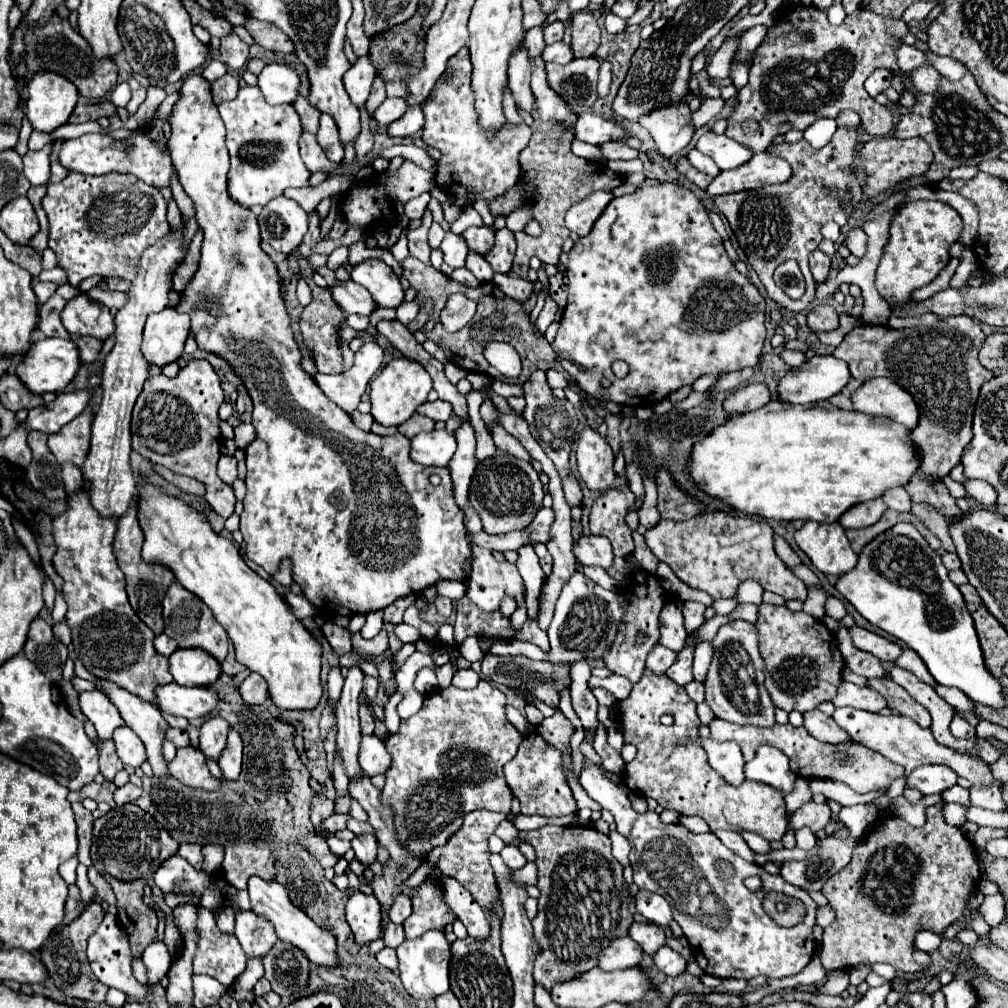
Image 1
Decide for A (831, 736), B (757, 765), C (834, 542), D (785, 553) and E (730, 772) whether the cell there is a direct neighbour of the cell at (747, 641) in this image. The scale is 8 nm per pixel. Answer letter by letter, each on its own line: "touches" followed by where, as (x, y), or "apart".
A: apart
B: apart
C: apart
D: apart
E: apart

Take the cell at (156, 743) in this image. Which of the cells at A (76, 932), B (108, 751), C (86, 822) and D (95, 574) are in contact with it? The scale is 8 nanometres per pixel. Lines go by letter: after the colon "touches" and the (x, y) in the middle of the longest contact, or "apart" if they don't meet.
A: apart
B: apart
C: apart
D: touches (127, 690)

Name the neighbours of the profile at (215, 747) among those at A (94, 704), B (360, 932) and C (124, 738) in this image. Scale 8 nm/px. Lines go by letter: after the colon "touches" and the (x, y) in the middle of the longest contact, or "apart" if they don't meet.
A: apart
B: apart
C: apart

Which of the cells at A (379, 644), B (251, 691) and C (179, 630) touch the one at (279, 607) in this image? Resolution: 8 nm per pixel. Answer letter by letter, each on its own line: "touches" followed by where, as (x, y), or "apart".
A: apart
B: touches (263, 679)
C: touches (206, 606)

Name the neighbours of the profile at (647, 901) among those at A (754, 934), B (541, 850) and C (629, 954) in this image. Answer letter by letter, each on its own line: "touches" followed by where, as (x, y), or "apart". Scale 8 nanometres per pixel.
A: touches (663, 897)
B: touches (634, 904)
C: apart

